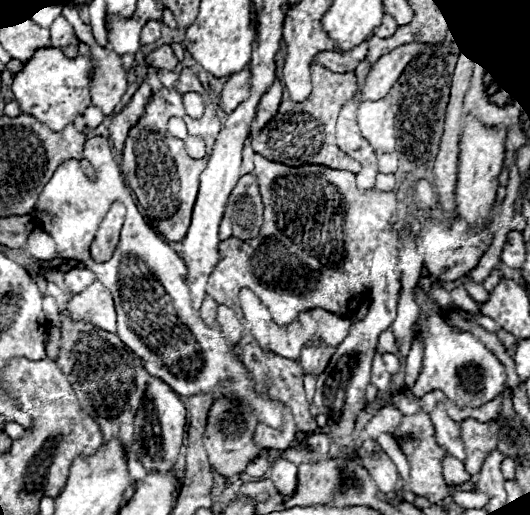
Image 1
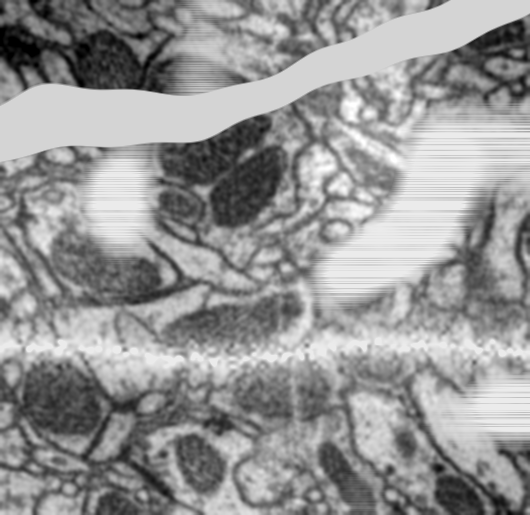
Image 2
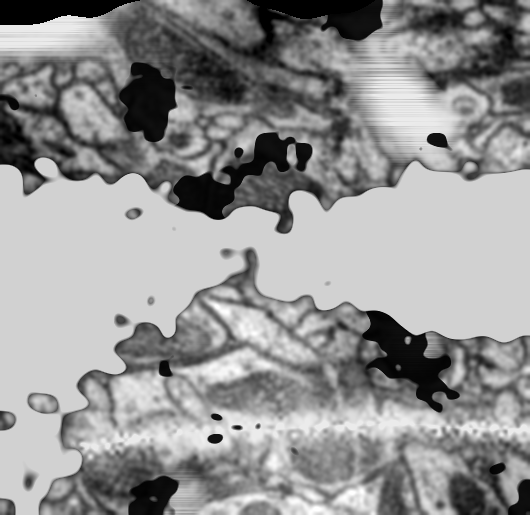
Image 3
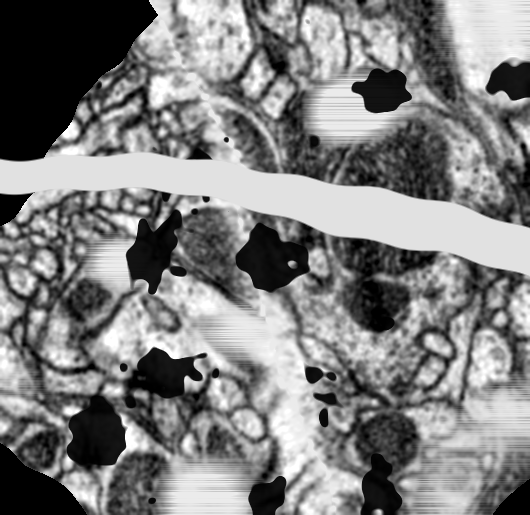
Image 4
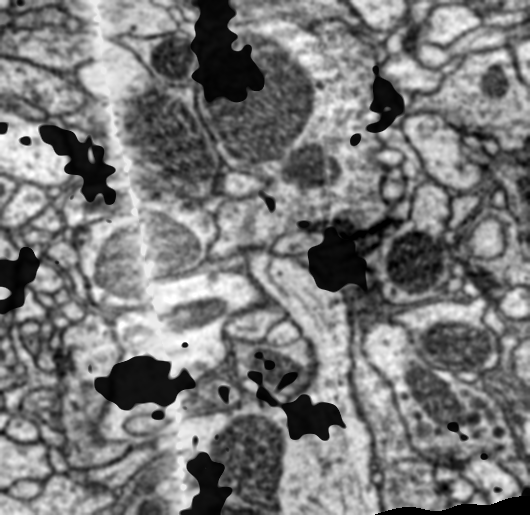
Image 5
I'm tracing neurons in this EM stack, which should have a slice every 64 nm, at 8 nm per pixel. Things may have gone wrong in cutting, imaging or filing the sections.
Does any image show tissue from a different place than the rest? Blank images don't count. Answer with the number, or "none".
none

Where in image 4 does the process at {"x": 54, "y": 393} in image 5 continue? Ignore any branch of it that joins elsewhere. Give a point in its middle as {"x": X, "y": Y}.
{"x": 44, "y": 264}

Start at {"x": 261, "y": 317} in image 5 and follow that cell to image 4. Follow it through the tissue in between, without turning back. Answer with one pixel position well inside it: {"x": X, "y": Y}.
{"x": 226, "y": 395}

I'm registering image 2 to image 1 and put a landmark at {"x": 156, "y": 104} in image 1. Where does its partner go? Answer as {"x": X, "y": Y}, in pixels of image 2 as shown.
{"x": 40, "y": 231}

